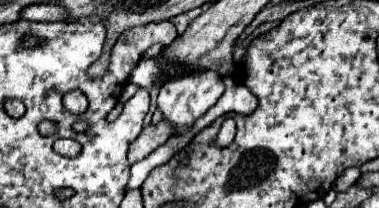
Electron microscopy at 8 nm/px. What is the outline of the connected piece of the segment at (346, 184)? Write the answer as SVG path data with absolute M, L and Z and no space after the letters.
M356 166L356 168L348 168L348 170L344 170L344 172L336 178L336 184L340 184L338 190L340 190L340 192L348 190L348 188L350 188L358 178L360 178L360 174L362 174L362 172L360 172L358 166Z

